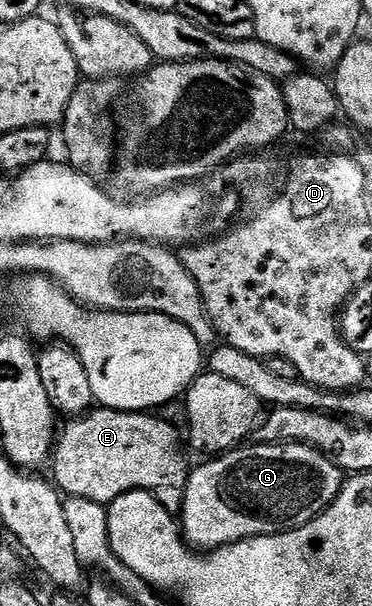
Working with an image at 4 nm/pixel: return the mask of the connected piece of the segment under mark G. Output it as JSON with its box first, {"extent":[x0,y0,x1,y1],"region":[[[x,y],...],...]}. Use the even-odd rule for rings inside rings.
{"extent":[180,443,344,550],"region":[[[251,443],[251,448],[239,446],[229,452],[215,455],[207,464],[195,467],[189,478],[186,479],[186,493],[183,496],[182,511],[180,513],[180,532],[187,544],[195,550],[213,550],[224,548],[228,544],[235,544],[241,540],[247,540],[253,536],[275,536],[278,532],[288,532],[299,524],[307,524],[309,520],[317,520],[329,509],[332,501],[338,496],[344,483],[344,474],[336,465],[328,459],[318,448],[307,444],[259,444]]]}

